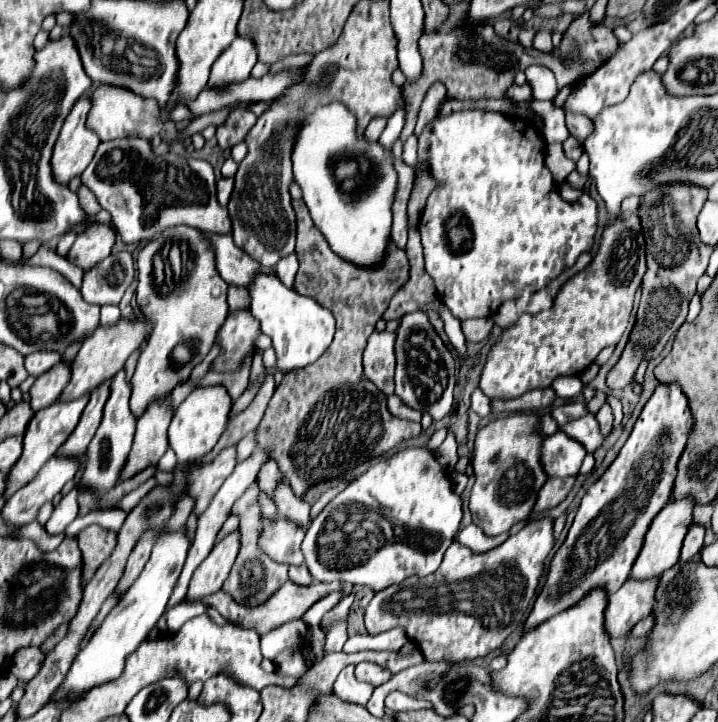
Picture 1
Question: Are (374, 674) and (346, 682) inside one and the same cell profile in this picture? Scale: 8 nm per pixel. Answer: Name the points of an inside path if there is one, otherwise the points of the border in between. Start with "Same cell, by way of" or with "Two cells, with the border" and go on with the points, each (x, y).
Two cells, with the border (355, 665), (356, 678), (361, 683), (368, 683), (375, 687)

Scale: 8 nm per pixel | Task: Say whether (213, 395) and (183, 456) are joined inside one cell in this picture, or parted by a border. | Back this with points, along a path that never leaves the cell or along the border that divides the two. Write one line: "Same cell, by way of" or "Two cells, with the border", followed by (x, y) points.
Same cell, by way of (186, 453)

